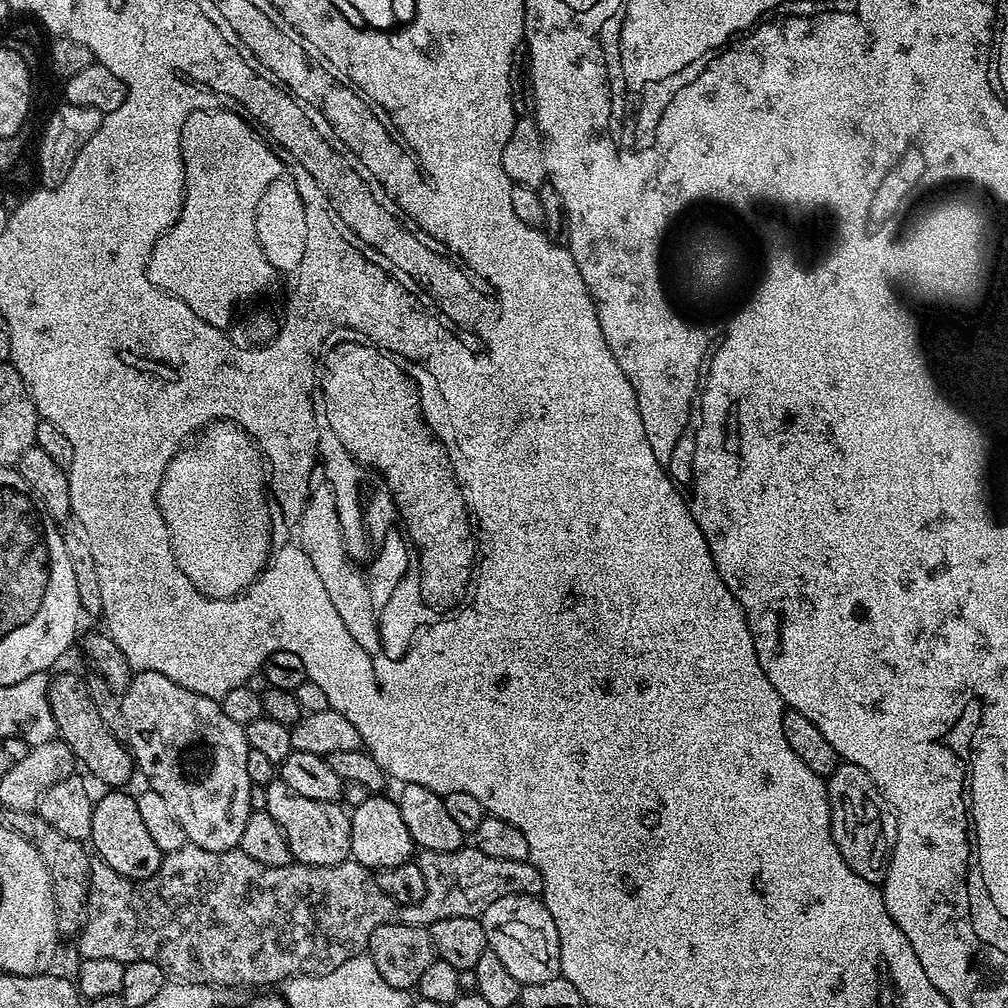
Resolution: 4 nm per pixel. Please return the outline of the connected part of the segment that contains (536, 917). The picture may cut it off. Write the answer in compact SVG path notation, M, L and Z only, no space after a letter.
M534 896L498 898L498 902L484 911L482 923L489 949L502 958L506 970L518 978L520 985L550 982L550 978L561 975L558 926L554 926L554 918L543 899Z

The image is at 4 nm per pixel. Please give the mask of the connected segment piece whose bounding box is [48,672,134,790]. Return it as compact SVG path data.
M60 672L51 677L48 685L48 701L52 707L52 717L56 723L59 739L65 740L81 765L88 767L87 775L108 784L109 789L120 790L124 783L134 776L134 761L131 751L121 737L114 735L102 722L94 701L90 699L87 679L72 672Z

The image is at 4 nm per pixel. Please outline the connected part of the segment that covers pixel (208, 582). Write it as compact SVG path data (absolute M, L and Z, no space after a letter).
M210 424L174 453L162 474L156 505L160 507L160 516L172 543L175 565L188 572L188 576L192 576L191 581L196 580L204 592L212 592L212 596L228 596L228 592L244 588L244 584L256 576L256 568L260 568L264 560L268 522L274 517L274 508L266 483L266 461L256 447L256 441L237 424Z

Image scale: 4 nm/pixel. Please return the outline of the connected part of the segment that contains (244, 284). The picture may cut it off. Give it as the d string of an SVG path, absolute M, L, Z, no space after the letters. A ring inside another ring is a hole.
M223 110L191 112L182 126L180 149L184 159L184 205L174 226L158 238L150 254L148 277L158 290L186 302L202 322L224 330L236 307L266 291L278 276L255 233L255 210L267 187L282 176L282 165L247 120Z

